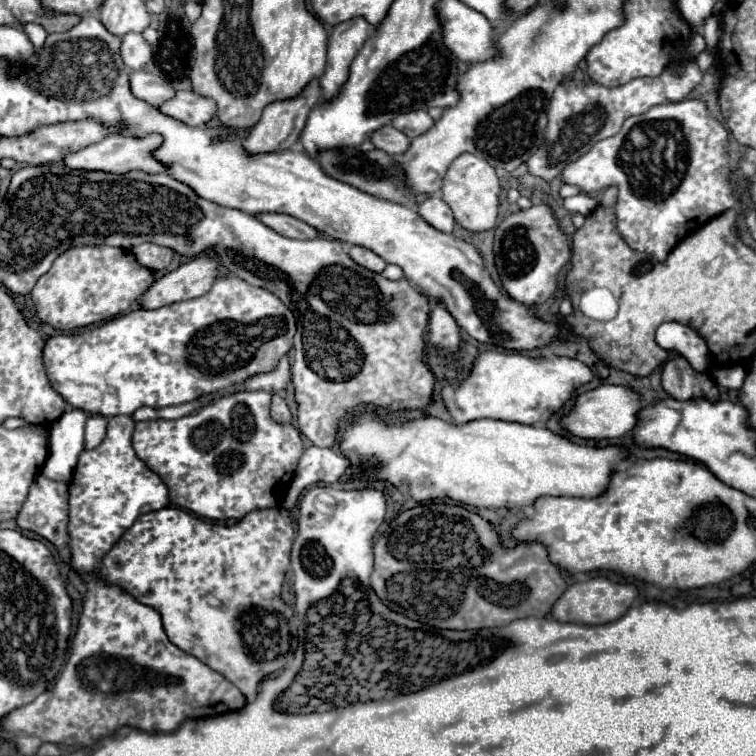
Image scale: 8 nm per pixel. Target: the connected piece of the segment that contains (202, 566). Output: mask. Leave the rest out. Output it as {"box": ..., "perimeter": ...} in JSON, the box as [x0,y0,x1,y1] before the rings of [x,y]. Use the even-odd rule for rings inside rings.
{"box":[97,505,297,701],"perimeter":[[[173,505],[169,507],[163,507],[159,511],[151,511],[151,513],[145,513],[141,515],[121,537],[119,541],[111,547],[109,553],[105,553],[105,557],[101,559],[101,565],[99,565],[99,571],[97,575],[101,579],[105,579],[109,585],[117,585],[121,587],[123,591],[127,591],[131,597],[135,597],[139,603],[147,605],[147,607],[153,607],[159,615],[161,615],[161,621],[163,621],[163,629],[169,637],[169,641],[173,645],[177,645],[181,651],[201,659],[205,665],[209,665],[211,669],[219,671],[225,679],[229,679],[229,683],[233,683],[243,695],[247,701],[255,701],[257,697],[257,689],[259,689],[259,683],[269,677],[271,673],[275,671],[281,671],[291,659],[293,659],[293,653],[295,653],[295,647],[297,647],[297,637],[291,633],[291,625],[289,625],[289,619],[291,619],[291,613],[289,613],[289,605],[283,603],[281,599],[281,585],[283,585],[283,579],[285,579],[285,571],[289,567],[289,553],[291,553],[291,545],[293,545],[293,525],[291,525],[291,517],[289,517],[289,511],[283,509],[283,507],[273,507],[273,509],[263,509],[263,511],[251,511],[245,519],[241,519],[239,523],[235,525],[221,525],[221,523],[207,523],[207,521],[201,521],[199,517],[187,513],[187,511],[181,511],[181,509],[175,509]],[[207,597],[209,599],[219,599],[219,605],[209,605],[207,603]]]}

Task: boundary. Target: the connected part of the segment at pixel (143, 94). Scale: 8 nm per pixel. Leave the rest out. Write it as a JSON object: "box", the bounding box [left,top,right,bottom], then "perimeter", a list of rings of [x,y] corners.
{"box":[131,71,175,105],"perimeter":[[[133,71],[131,87],[133,87],[133,95],[137,95],[139,99],[145,99],[153,105],[161,105],[175,97],[175,89],[169,81],[157,77],[153,73],[147,73],[147,71]]]}

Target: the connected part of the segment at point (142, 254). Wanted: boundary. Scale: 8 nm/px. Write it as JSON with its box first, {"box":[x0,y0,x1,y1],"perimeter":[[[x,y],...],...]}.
{"box":[133,243,173,271],"perimeter":[[[155,243],[137,245],[137,247],[133,249],[133,255],[137,257],[137,261],[139,261],[143,267],[149,267],[151,271],[165,269],[165,267],[171,263],[171,259],[173,259],[173,251],[169,251],[167,247],[155,245]]]}

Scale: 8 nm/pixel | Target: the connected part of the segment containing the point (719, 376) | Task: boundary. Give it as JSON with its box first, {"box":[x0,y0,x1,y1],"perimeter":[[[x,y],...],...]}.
{"box":[713,365,747,389],"perimeter":[[[735,365],[735,367],[717,369],[717,371],[713,373],[713,379],[715,379],[715,383],[721,385],[721,387],[739,389],[739,387],[743,385],[743,381],[745,381],[745,375],[747,375],[747,371],[745,371],[743,367],[739,367],[739,365]]]}

